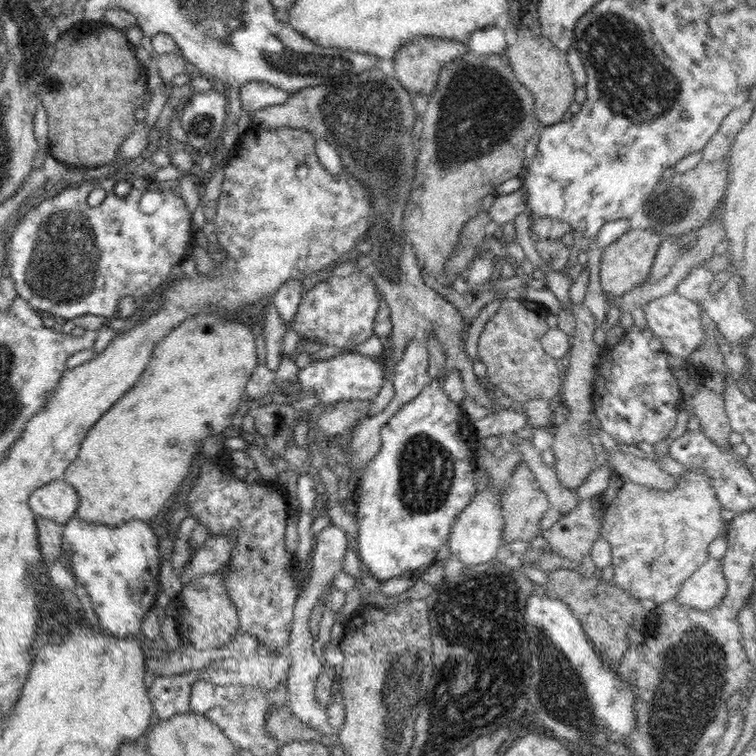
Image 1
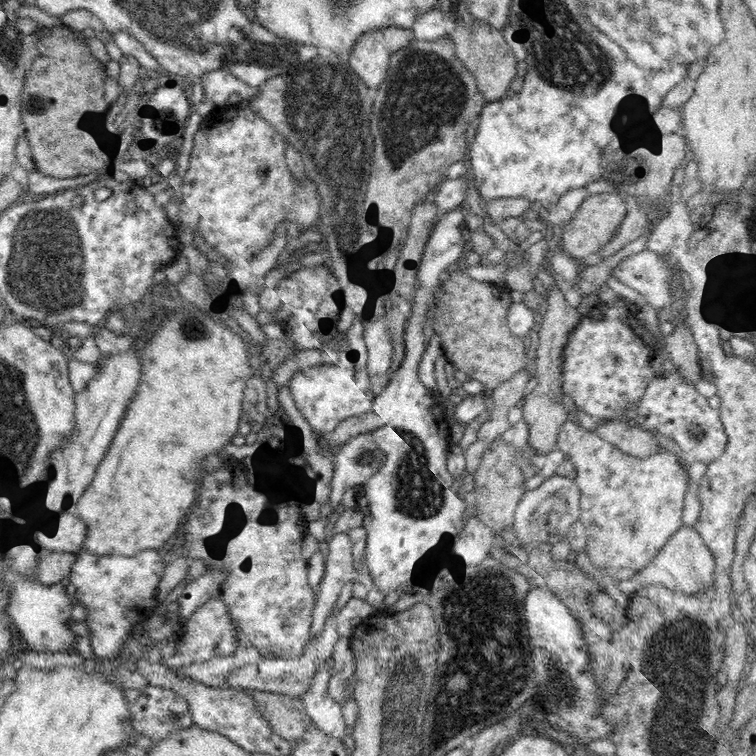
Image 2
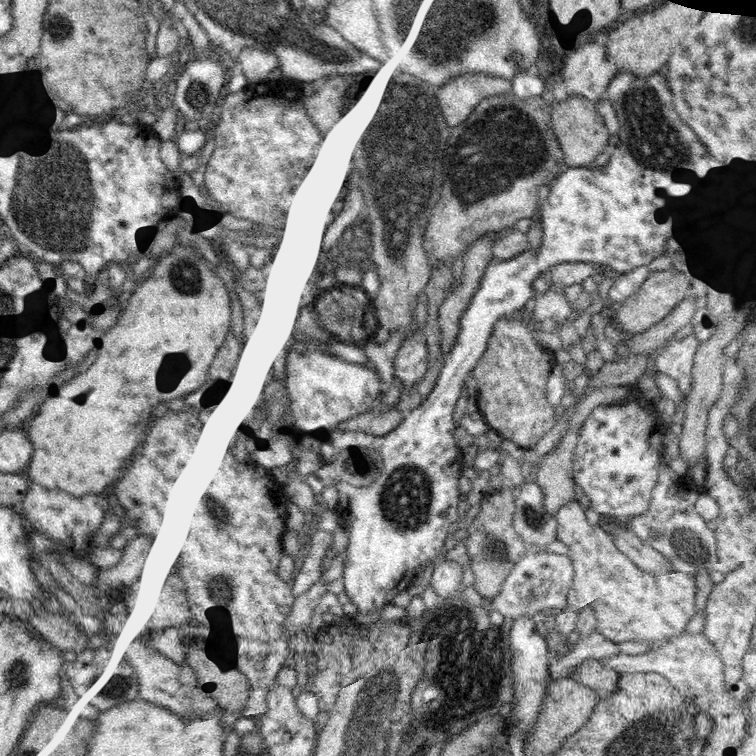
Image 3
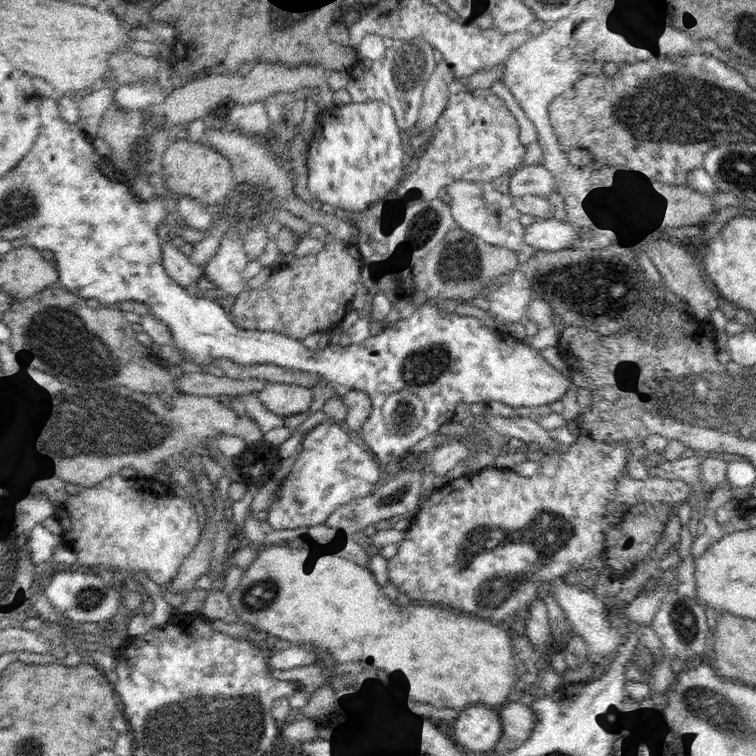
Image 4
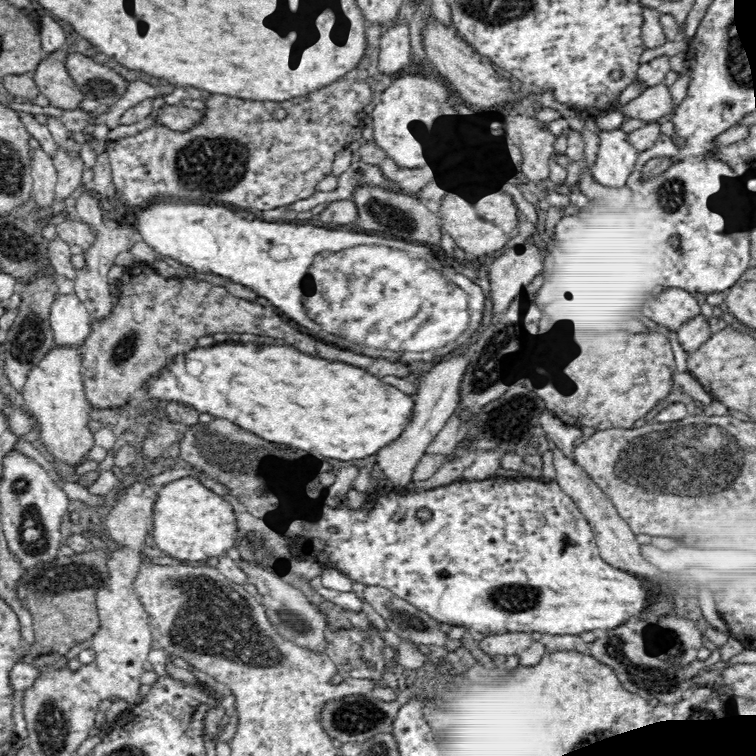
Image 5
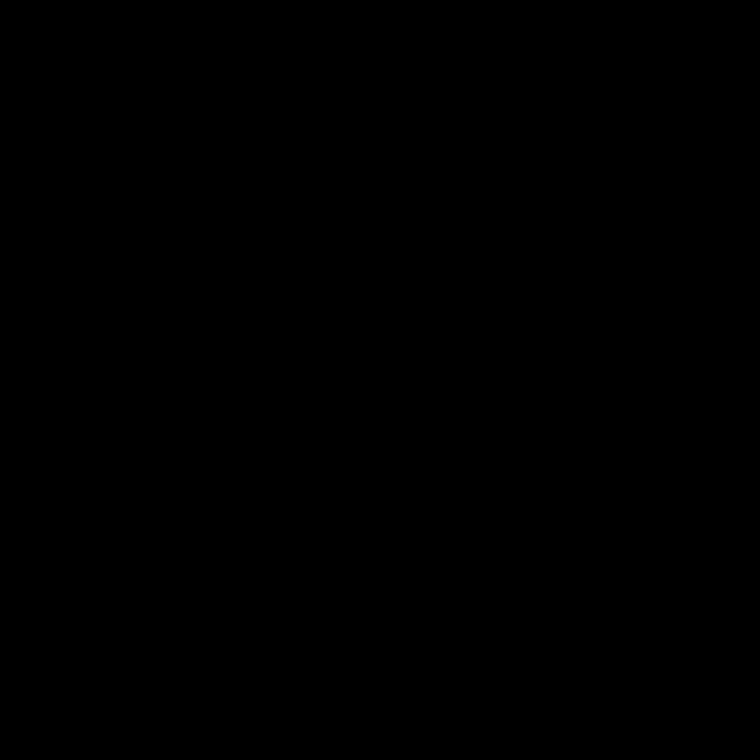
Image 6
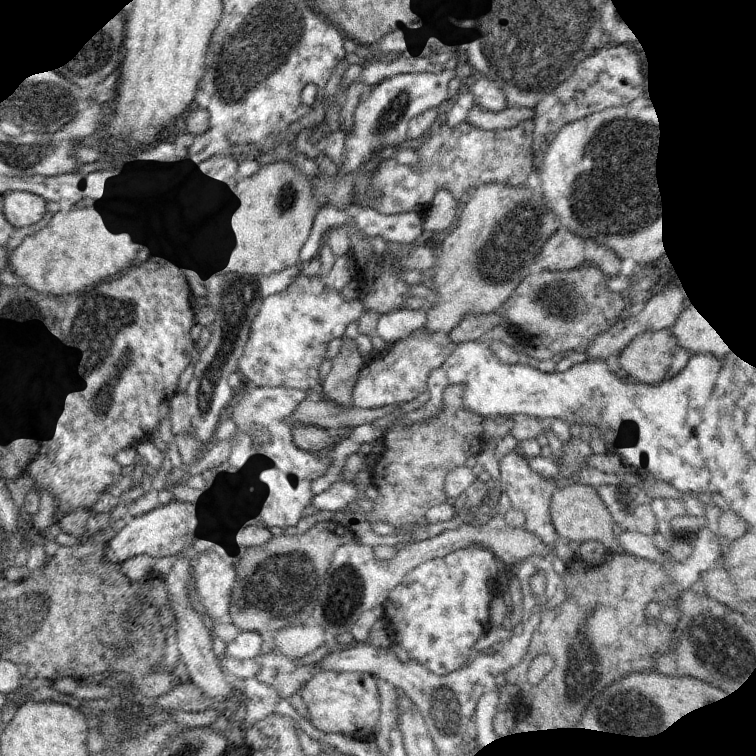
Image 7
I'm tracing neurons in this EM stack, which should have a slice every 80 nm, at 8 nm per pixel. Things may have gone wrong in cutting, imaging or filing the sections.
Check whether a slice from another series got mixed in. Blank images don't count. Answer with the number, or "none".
5

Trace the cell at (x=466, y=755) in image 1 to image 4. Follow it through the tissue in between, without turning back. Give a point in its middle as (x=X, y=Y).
(x=747, y=347)

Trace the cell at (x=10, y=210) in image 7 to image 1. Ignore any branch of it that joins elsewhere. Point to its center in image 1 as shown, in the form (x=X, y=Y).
(x=57, y=502)

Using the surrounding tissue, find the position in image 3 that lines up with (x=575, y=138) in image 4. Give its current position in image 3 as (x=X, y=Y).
(x=622, y=689)

